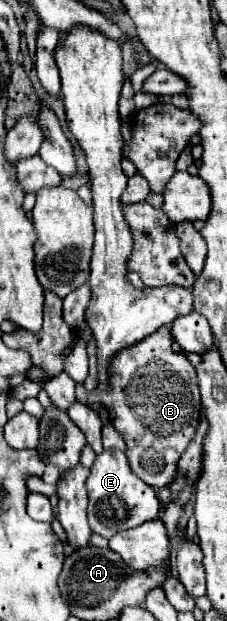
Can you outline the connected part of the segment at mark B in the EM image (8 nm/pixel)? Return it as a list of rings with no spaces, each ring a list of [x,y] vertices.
[[[162,326],[150,338],[122,350],[110,366],[112,390],[92,390],[86,394],[84,386],[76,386],[82,404],[102,402],[110,414],[112,426],[126,442],[126,456],[130,470],[152,488],[164,488],[174,478],[176,460],[194,438],[200,420],[200,392],[196,368],[188,362],[184,352],[172,350],[170,328]]]

